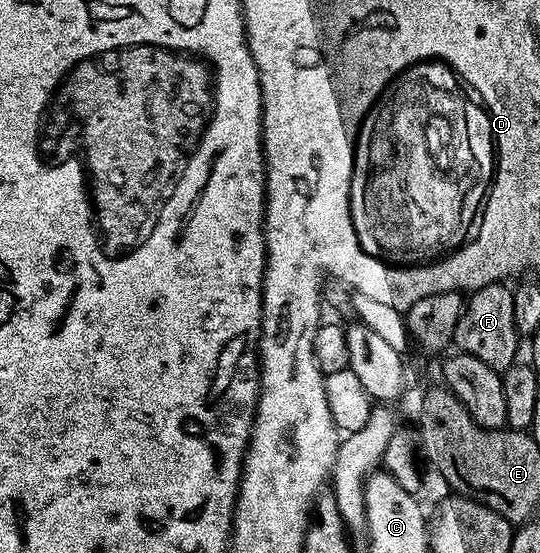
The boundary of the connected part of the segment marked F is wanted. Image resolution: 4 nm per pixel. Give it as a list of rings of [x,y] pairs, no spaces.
[[[491,283],[470,294],[454,329],[452,342],[460,351],[483,361],[494,371],[506,371],[516,360],[519,334],[513,325],[514,292],[503,283]]]

